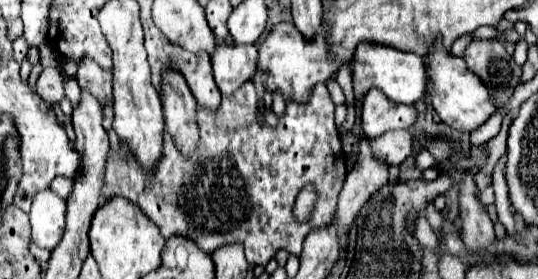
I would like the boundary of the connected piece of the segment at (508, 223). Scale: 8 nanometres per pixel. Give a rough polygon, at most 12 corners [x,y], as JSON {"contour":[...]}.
{"contour":[[500,157],[492,174],[498,220],[506,232],[517,236],[509,213],[508,188]]}

